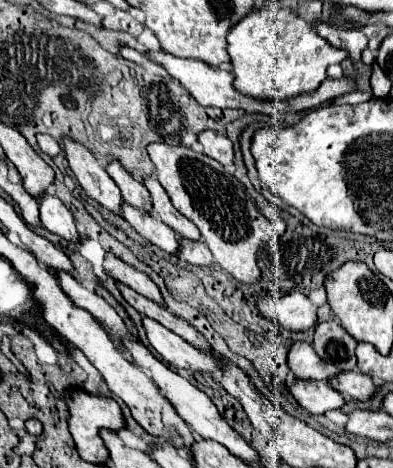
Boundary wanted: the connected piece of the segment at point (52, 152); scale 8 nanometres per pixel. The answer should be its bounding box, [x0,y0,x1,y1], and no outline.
[37,134,61,156]

